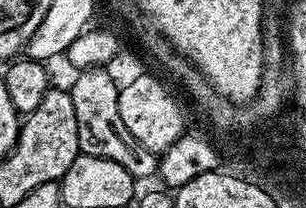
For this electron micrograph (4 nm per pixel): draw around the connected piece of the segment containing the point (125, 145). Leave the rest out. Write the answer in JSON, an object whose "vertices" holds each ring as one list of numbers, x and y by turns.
{"vertices":[[106,67,85,68,69,85,73,98,73,111,77,113,77,138,79,150,84,156,93,158,109,158,109,162,117,162,117,166,125,166,129,174,136,178,142,176,154,177,157,172,156,153,150,152,129,130,125,122,121,122,121,110,117,106,119,101,120,85,115,84,113,77,107,73]]}

